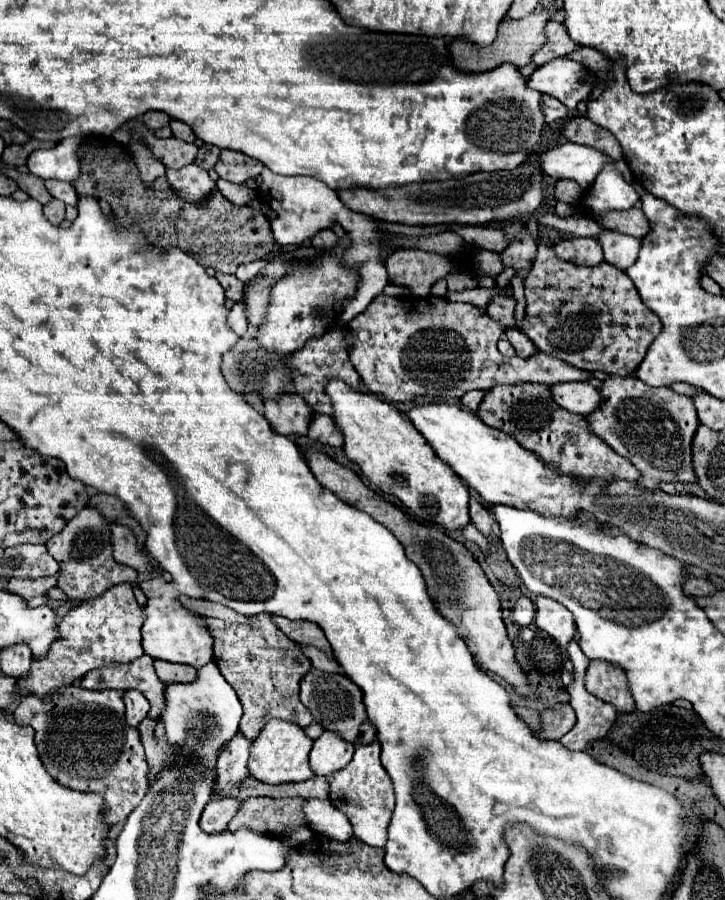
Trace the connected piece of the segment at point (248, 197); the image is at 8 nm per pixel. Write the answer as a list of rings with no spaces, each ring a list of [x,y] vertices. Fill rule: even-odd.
[[[218,180],[216,182],[216,186],[218,186],[218,190],[220,190],[220,194],[226,198],[226,200],[230,200],[232,204],[236,204],[236,206],[242,206],[242,204],[250,204],[254,198],[256,198],[256,190],[252,190],[252,188],[248,188],[246,184],[232,184],[232,182],[226,182],[226,180]]]

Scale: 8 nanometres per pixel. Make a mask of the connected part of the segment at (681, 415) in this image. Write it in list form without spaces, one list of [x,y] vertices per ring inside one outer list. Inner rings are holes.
[[[608,376],[600,392],[604,396],[604,402],[586,416],[590,422],[590,430],[642,472],[642,476],[638,478],[638,486],[654,492],[658,490],[660,482],[696,482],[696,474],[692,470],[692,456],[668,456],[668,440],[674,440],[674,448],[678,450],[688,450],[692,446],[692,438],[700,425],[693,398],[676,394],[672,388],[646,386],[636,376]]]

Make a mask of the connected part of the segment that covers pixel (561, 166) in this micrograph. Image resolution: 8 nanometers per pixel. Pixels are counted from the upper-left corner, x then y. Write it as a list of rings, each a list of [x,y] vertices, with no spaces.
[[[566,142],[540,156],[542,170],[558,180],[574,180],[582,188],[590,188],[594,178],[606,168],[614,168],[622,174],[626,182],[632,182],[632,172],[624,160],[614,160],[590,146]]]

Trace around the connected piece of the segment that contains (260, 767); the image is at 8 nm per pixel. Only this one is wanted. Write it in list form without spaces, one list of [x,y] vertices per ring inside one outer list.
[[[270,718],[260,730],[258,738],[252,740],[248,772],[266,784],[286,784],[286,782],[302,782],[312,778],[312,770],[308,766],[308,754],[312,748],[312,740],[304,734],[304,730],[288,720]]]

